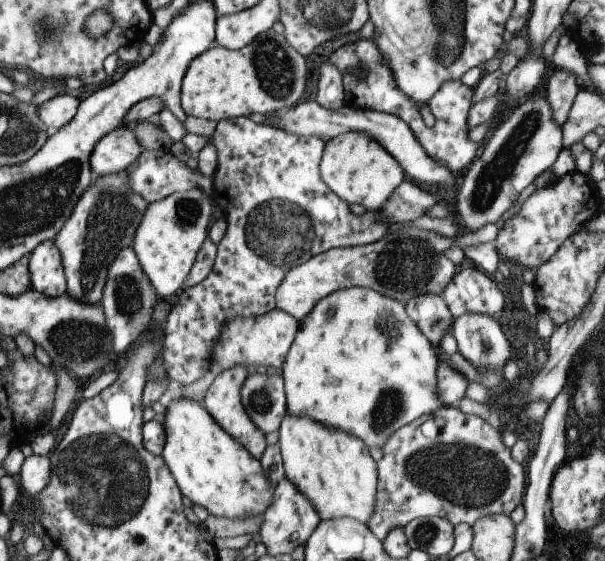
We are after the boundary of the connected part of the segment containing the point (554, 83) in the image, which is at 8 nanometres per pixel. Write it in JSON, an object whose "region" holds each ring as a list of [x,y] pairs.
{"region":[[[556,68],[549,76],[547,99],[551,106],[551,112],[553,112],[553,120],[559,126],[562,127],[565,124],[581,85],[573,72],[563,70],[563,68]]]}

